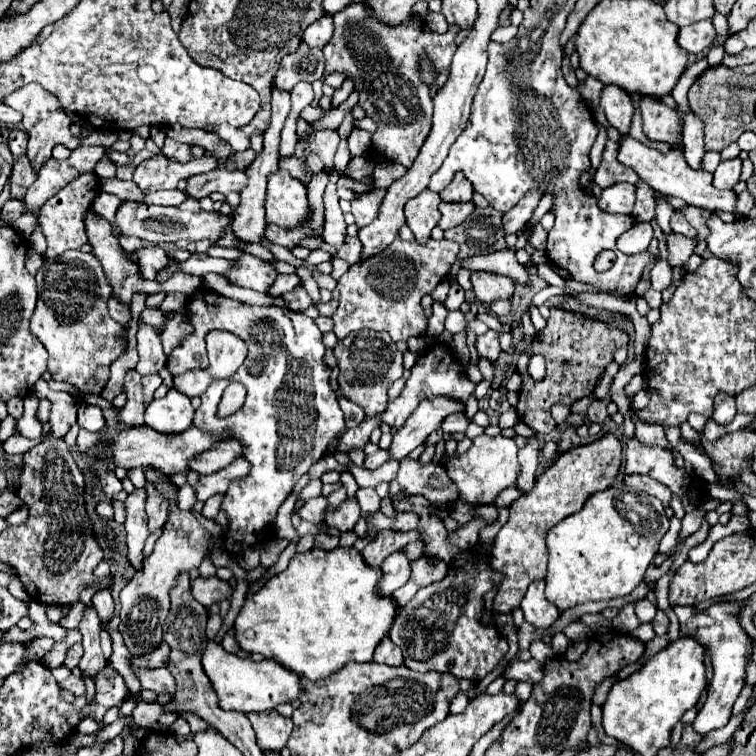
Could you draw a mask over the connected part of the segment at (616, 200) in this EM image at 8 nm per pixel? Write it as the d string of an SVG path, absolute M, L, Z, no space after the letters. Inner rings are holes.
M615 183L601 193L597 205L605 209L605 213L623 213L631 215L635 203L635 187L629 183Z

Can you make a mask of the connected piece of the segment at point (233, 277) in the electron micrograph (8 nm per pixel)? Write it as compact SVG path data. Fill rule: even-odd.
M243 253L235 259L235 265L225 273L225 277L233 285L267 293L267 289L273 285L277 277L277 271L271 263L265 263L249 253Z

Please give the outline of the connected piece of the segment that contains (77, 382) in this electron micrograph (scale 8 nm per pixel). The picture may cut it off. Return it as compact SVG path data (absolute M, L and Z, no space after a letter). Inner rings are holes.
M67 251L55 259L45 259L35 279L39 297L31 317L31 333L49 353L51 379L71 383L79 393L99 395L109 381L111 363L123 353L123 327L107 311L111 285L103 277L103 267L93 253Z

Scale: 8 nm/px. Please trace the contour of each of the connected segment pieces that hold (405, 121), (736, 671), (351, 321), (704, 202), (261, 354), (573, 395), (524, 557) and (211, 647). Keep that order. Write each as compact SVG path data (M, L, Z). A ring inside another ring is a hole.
M363 3L345 7L339 17L333 17L333 21L333 39L323 47L327 61L325 73L329 75L333 71L345 71L347 77L353 77L355 89L361 93L359 105L367 111L367 117L371 117L379 125L377 133L373 135L373 149L383 151L385 157L409 169L431 129L431 89L445 85L449 77L451 57L457 49L455 33L459 31L459 27L451 25L447 33L439 35L433 33L427 23L417 17L397 27L389 27L381 23L375 13ZM419 53L429 53L435 63L437 79L433 85L425 85L419 79Z
M737 601L735 603L717 603L717 605L713 605L701 613L695 607L677 607L677 605L673 607L673 611L679 617L681 633L691 635L691 637L699 639L701 643L705 643L711 651L711 657L713 657L715 675L711 681L711 689L707 693L707 699L705 699L701 711L697 713L697 717L693 721L695 733L705 737L709 731L721 729L729 723L731 707L745 685L743 677L745 677L747 657L751 655L751 637L743 631L743 627L739 627L741 603L737 603Z
M397 237L383 253L361 265L351 265L337 281L341 299L333 315L333 333L337 339L345 339L349 333L373 329L387 331L393 341L407 341L409 337L425 335L427 317L421 307L421 297L431 293L437 283L447 277L457 257L459 245L455 241L429 239L425 245L419 245L417 241L407 243Z
M625 135L621 141L619 141L619 153L617 153L617 159L619 163L631 167L641 181L645 181L651 189L655 189L655 193L659 195L665 195L665 197L679 197L683 199L685 203L689 205L695 205L695 207L701 207L701 209L709 209L709 211L717 211L717 209L723 209L723 211L729 211L733 213L735 209L735 201L737 201L737 195L733 191L719 191L711 185L711 177L713 173L707 173L703 169L695 171L691 169L687 163L685 163L685 157L677 151L677 149L671 149L667 153L661 153L657 149L651 149L647 145L643 145L641 141Z
M229 297L217 301L225 303L187 305L195 331L173 349L167 369L171 375L181 375L189 369L207 369L205 335L215 329L231 331L249 345L249 355L235 373L235 379L247 387L243 407L233 415L219 419L217 405L229 381L213 381L200 397L201 405L195 411L193 425L215 439L237 439L243 445L241 457L249 461L251 473L231 481L221 509L227 513L229 529L247 531L257 535L257 539L263 539L271 531L277 509L291 493L297 479L307 473L309 467L323 457L327 445L343 433L345 419L337 395L329 387L331 371L321 363L325 353L321 343L323 333L313 319L281 307L245 305Z
M551 307L551 315L547 319L547 327L539 331L531 343L531 349L527 355L541 353L547 361L547 377L543 381L533 381L527 375L527 355L521 355L517 363L517 373L521 375L521 393L517 403L519 419L529 425L535 433L551 433L555 429L555 421L551 417L551 405L553 403L565 403L573 405L577 399L593 395L597 387L597 379L603 375L605 367L613 361L613 351L617 347L623 347L629 343L629 337L625 331L607 325L603 321L563 311L557 307ZM569 365L569 367L565 367Z
M607 433L595 443L561 453L555 463L537 477L535 487L509 505L509 521L499 529L491 547L491 567L497 573L503 573L503 585L499 585L493 599L493 613L511 613L519 607L529 583L545 579L547 531L565 517L581 511L587 497L597 491L609 489L619 473L619 467L621 443L613 433Z
M208 640L201 663L203 663L203 669L211 681L217 697L219 697L219 707L225 711L263 713L281 703L299 699L299 695L301 695L299 677L293 671L281 667L277 661L271 661L271 659L263 659L259 663L255 663L251 659L241 659L237 655L223 651L221 645Z

